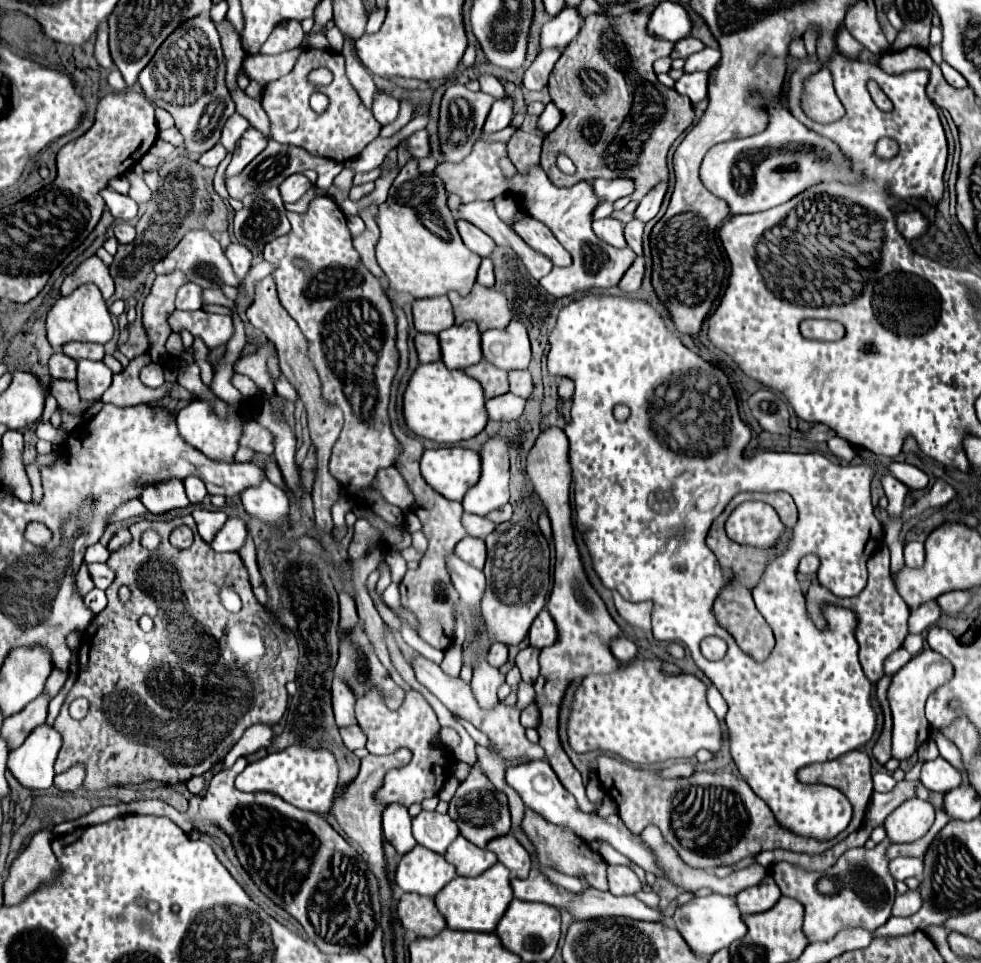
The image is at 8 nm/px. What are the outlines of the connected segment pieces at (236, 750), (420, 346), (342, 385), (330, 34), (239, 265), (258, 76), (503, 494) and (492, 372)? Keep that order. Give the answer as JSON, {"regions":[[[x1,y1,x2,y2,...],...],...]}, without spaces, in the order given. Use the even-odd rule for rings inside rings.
{"regions":[[[251,726,243,738,233,746,233,750,227,754,227,758,223,760,225,762,225,768,231,768,235,764,237,758,249,754,249,752,255,752,259,748,267,748,269,744,273,742,273,730,269,726]],[[417,334,415,336,415,348,419,362,437,362,441,360,441,346,435,334]],[[331,196,313,198,305,214,287,212,287,218,291,222,291,232,265,244,265,260,275,262,279,266,273,272,273,278,277,282,279,300,283,308,289,312,289,316,299,324,305,338,309,340,309,358,313,360,319,372,319,378,323,382,325,400,331,404,337,404,345,414,341,436,335,442,333,454,329,460,329,472,343,486,347,486,347,492,361,496,375,514,379,514,383,520,387,520,393,526,401,526,403,512,387,504,379,494,373,494,367,490,377,470,393,466,395,458,401,454,401,448,399,448,401,444,391,434,389,416,387,416,389,390,391,390,391,382,399,366,399,352,395,348,397,330,395,330,395,314,393,314,391,302,385,296,381,282,371,272,367,272,367,268,359,260,359,254,355,252,351,244,351,234,347,228,345,214,335,204,335,200,331,200],[295,258,307,260,309,268,299,270,297,266,293,266]],[[333,26,325,31,325,35,328,39,331,49,336,52,341,52,343,48,344,36,337,26]],[[231,242,231,244,227,246,225,254,227,254,227,258,229,258,229,262,231,262,233,270,235,270,235,276,237,276,239,280,243,280,245,274,249,272,249,268,251,268,251,258,253,258,251,252,247,250,247,246,243,246,243,244,239,244,239,242]],[[293,48,283,54,275,54,275,56,269,56,269,54,245,56,243,68,251,80,257,80,261,86,265,86,271,80,277,80,277,78,289,74,301,52,303,52,303,48]],[[491,436,479,450,481,478,465,494,465,512,485,516,509,502,509,444,503,436]],[[481,360,475,366,469,366,463,370,467,376,473,376,481,386,483,386,483,394,485,400,495,398,499,394,509,392,509,382,507,382,507,372,495,368,491,362]]]}

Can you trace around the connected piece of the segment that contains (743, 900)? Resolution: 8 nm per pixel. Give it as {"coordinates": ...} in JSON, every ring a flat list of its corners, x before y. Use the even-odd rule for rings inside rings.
{"coordinates":[[767,874,761,884,751,886,747,890,741,890,735,896,735,902,739,904,739,910,743,914,757,914,757,912,765,912,769,910,777,900,781,898,779,886,775,884,775,880,771,878,771,874]]}

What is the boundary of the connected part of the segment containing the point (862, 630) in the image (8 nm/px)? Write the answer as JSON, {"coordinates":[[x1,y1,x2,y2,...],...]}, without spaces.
{"coordinates":[[887,546,877,550,869,558,867,568,869,568,867,586,863,588,861,594,857,594,853,598,837,598,827,588,823,588,821,584,811,584,811,588,807,592,807,610,809,610,809,616,811,616,811,620,815,622,817,628,823,628,823,624,825,624,825,618,823,618,823,606,825,604,849,608,851,612,855,612,855,616,859,620,857,628,855,628,855,638,859,642,859,662,863,666,865,676,871,680,871,684,875,684,883,676,885,658,891,652,895,652,897,648,901,648,905,636,909,634,909,630,907,630,909,608,903,602,903,598,897,594,895,584,891,580,891,574,889,574,889,548]]}

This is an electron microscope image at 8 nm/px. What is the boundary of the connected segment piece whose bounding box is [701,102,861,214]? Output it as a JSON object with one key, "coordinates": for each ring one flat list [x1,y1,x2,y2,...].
{"coordinates":[[771,102,765,106,765,112,769,114,769,124,763,132,749,138,721,142,703,158,701,182,711,194,729,204,731,214,769,210,823,180,853,182,861,178,851,172,849,162,835,142,803,126,787,108]]}

